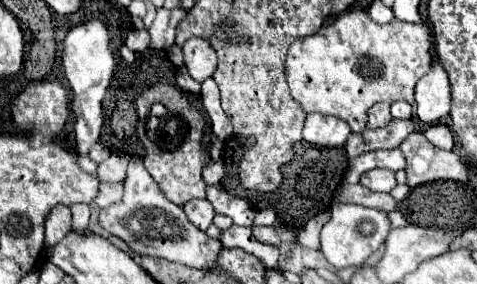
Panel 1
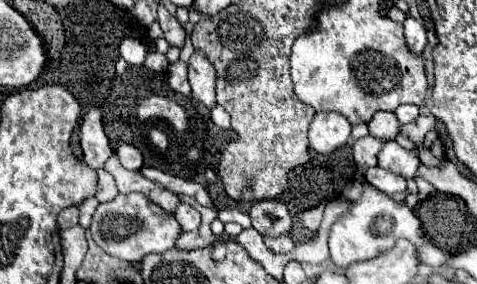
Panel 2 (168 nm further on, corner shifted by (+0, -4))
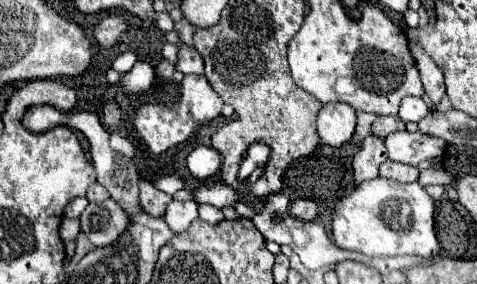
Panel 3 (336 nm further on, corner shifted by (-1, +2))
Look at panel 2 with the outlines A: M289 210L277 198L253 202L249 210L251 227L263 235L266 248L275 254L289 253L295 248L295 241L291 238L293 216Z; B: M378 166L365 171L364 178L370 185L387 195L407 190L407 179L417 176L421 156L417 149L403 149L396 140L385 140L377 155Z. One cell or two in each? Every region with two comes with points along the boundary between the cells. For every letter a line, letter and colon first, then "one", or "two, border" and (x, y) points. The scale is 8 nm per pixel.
A: two, border (290, 237), (284, 234), (263, 238)
B: two, border (378, 166), (382, 166), (406, 179)

